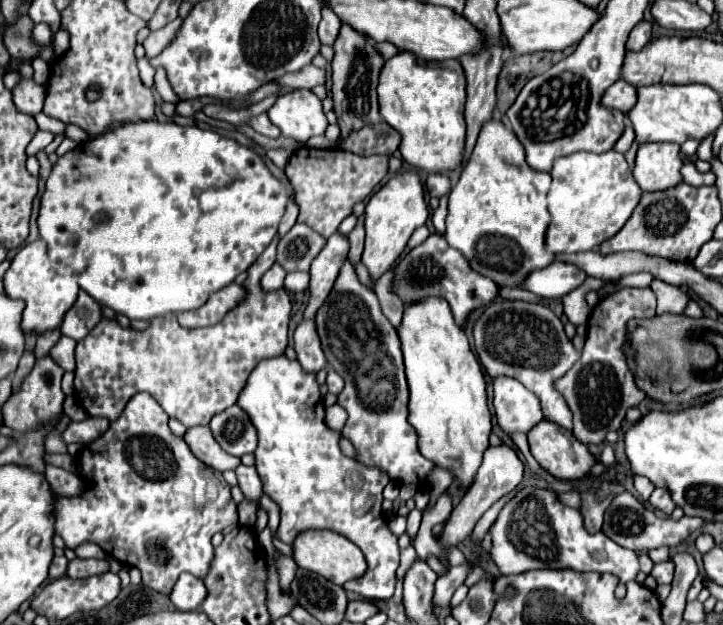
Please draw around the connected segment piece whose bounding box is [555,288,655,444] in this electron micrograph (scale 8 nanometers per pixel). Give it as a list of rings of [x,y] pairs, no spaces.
[[[623,288],[613,296],[599,300],[589,318],[583,356],[567,372],[569,384],[573,388],[565,388],[565,374],[555,380],[557,392],[561,392],[573,412],[573,434],[583,444],[603,444],[609,430],[619,430],[627,408],[639,406],[639,402],[645,398],[645,392],[637,386],[635,374],[631,372],[627,354],[623,350],[623,346],[627,344],[627,326],[619,324],[633,318],[655,318],[655,294],[651,292],[651,288]]]

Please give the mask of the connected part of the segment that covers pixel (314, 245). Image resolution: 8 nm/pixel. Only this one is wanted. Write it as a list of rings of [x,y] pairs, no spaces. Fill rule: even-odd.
[[[295,224],[277,246],[275,262],[285,268],[285,272],[307,272],[313,258],[325,246],[325,238],[313,232],[305,224]]]

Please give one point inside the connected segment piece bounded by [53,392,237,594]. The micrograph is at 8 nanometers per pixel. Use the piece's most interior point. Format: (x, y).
(149, 503)

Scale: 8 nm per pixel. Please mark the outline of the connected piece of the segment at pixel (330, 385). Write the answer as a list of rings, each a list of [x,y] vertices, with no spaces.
[[[331,368],[327,370],[327,380],[325,380],[325,384],[327,384],[327,390],[329,390],[331,394],[339,394],[339,392],[343,390],[343,378],[341,378],[339,374],[335,374]]]

